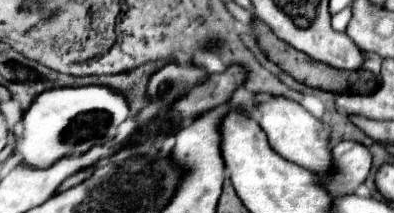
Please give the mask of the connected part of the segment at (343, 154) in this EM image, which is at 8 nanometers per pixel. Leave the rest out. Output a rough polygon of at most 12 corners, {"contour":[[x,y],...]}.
{"contour":[[356,141],[332,149],[332,195],[354,193],[370,173],[370,151]]}

